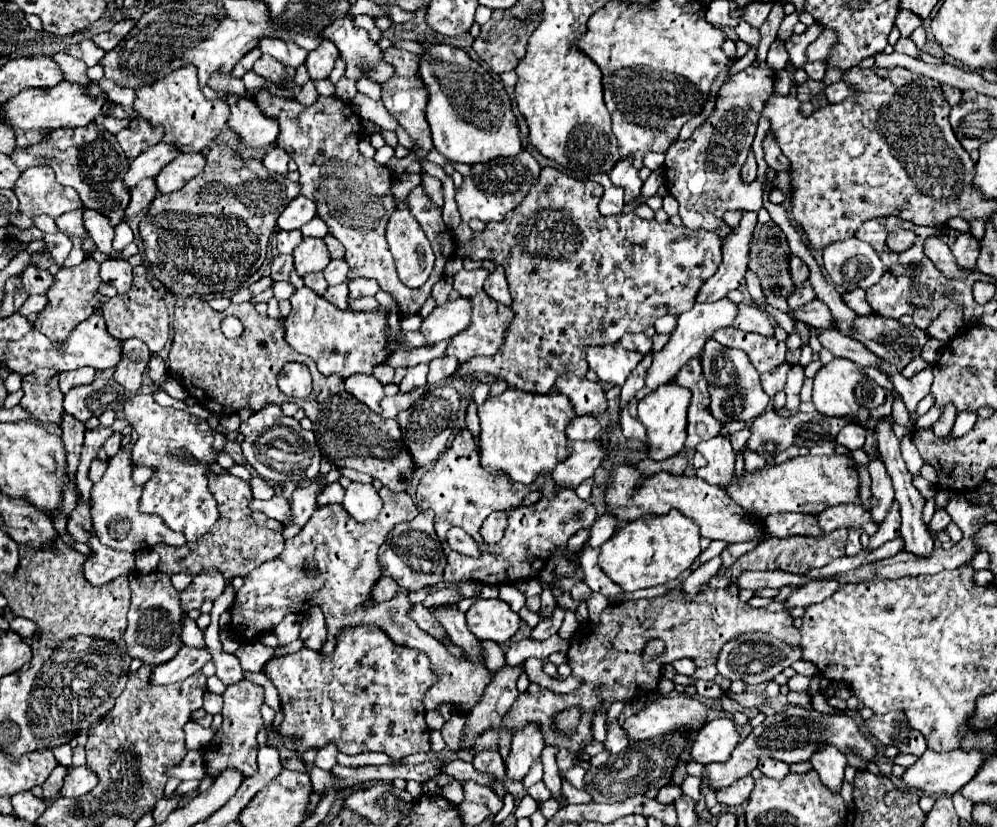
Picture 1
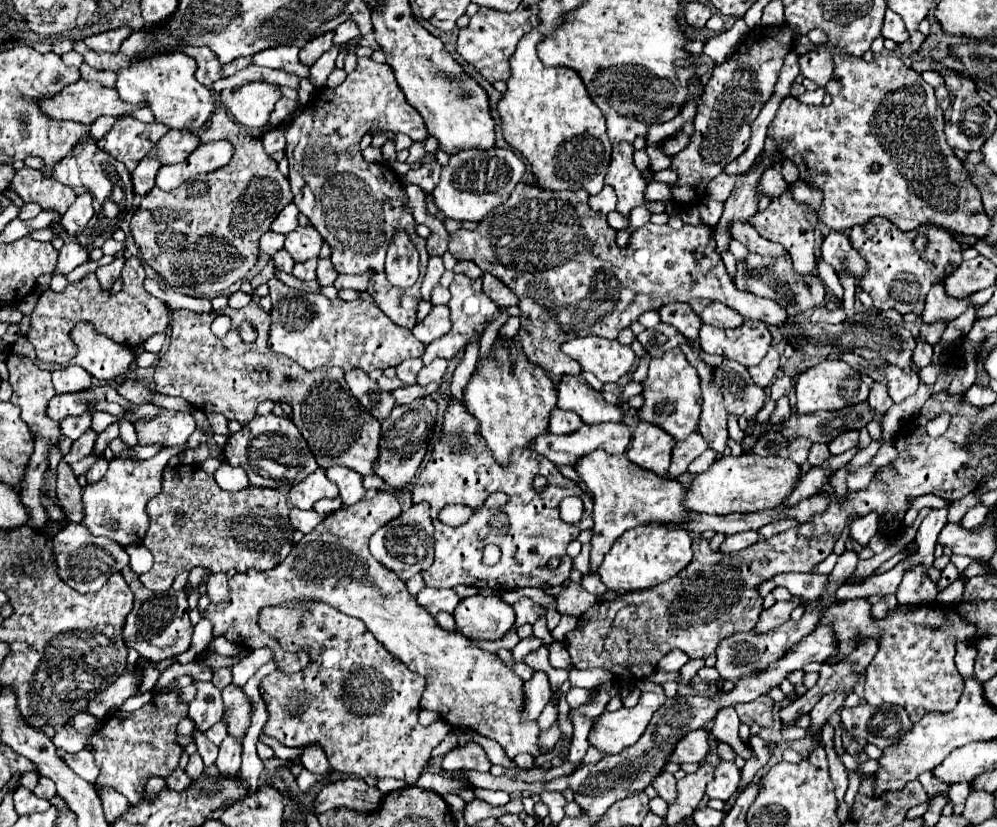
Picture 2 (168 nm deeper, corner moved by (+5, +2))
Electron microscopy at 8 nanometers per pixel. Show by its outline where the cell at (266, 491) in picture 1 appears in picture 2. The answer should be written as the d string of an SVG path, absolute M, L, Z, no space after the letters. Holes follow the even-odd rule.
M225 460L221 462L221 466L217 468L217 472L213 476L215 476L215 482L219 482L219 486L223 490L241 490L241 488L249 486L245 470L243 468L235 468L235 466L227 464Z

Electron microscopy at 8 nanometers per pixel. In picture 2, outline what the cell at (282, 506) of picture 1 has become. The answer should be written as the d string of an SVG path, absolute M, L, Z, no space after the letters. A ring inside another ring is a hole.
M291 508L291 524L301 530L301 532L311 532L323 518L315 512L315 510L309 510L309 512L301 512L297 508Z

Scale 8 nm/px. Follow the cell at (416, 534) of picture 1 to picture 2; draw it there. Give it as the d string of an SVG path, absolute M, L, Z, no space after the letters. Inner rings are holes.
M421 502L421 504L413 504L409 510L401 512L399 518L395 518L395 520L387 522L383 528L379 528L371 536L369 550L377 562L381 562L389 570L393 570L401 580L407 582L411 576L415 576L417 572L431 566L433 544L435 544L435 540L433 540L433 522L431 522L431 514L429 514L429 506L427 506L427 502Z

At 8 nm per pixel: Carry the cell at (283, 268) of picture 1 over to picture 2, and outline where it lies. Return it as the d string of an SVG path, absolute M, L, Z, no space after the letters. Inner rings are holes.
M283 248L283 250L279 250L279 252L273 256L273 266L275 266L277 270L283 270L283 272L291 274L293 264L295 264L295 260L291 258L291 254L289 254L285 248Z

